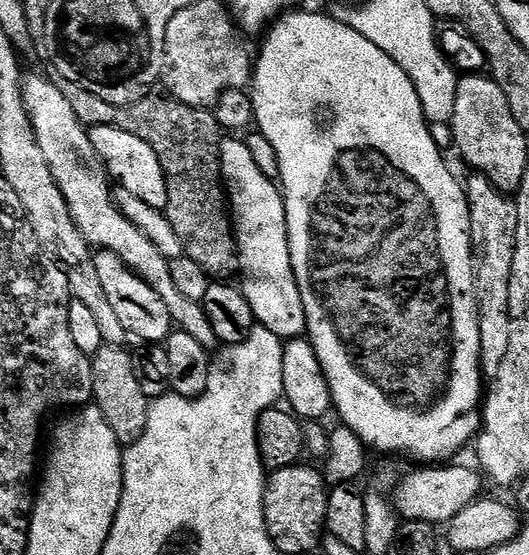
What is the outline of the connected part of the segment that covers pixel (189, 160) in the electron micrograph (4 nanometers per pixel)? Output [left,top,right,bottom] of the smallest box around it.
[55,77,240,278]

